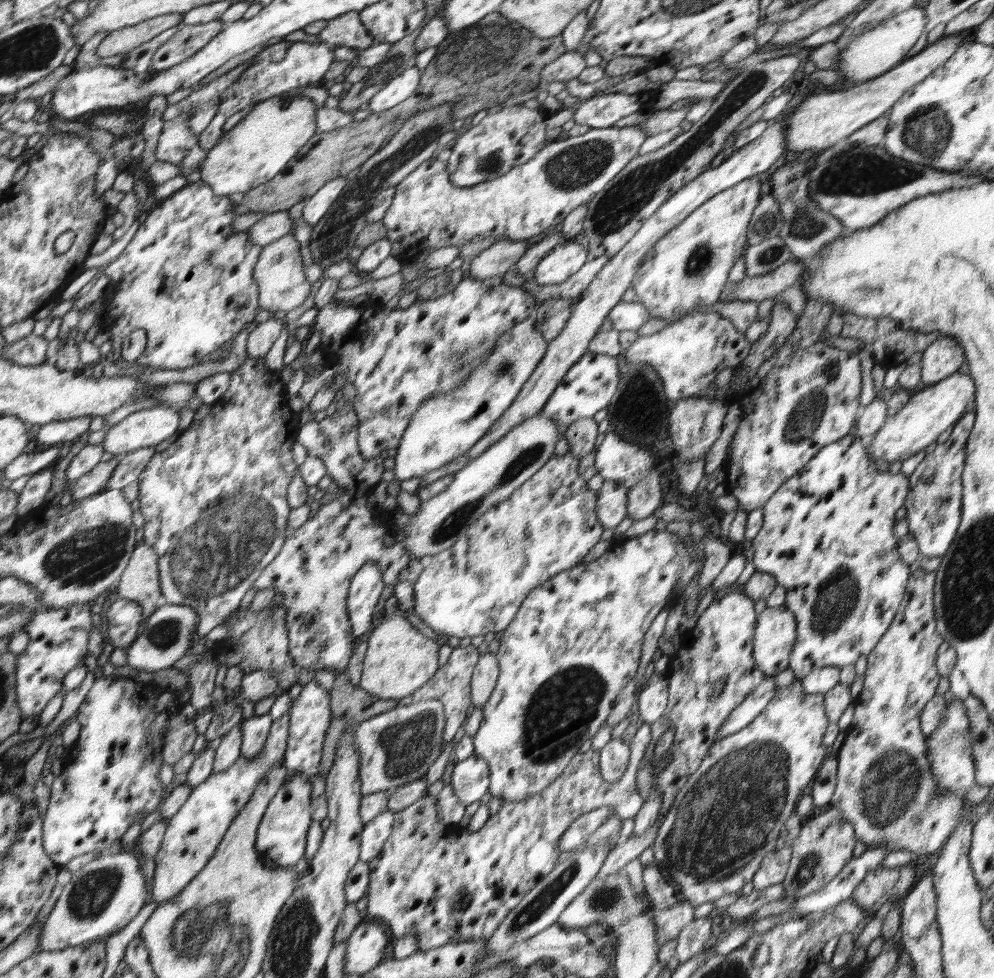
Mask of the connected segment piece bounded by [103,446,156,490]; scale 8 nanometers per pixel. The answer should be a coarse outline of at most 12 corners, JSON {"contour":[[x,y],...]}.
{"contour":[[144,447],[123,455],[107,482],[122,490],[141,475],[156,454]]}

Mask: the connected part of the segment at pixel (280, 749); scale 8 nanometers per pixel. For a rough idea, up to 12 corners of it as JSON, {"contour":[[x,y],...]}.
{"contour":[[289,712],[264,751],[194,787],[167,822],[153,900],[176,896],[217,852],[266,772]]}

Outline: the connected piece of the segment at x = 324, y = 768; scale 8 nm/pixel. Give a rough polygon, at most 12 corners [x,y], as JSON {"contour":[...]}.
{"contour":[[338,675],[330,696],[331,725],[318,776],[327,777],[342,731],[392,710],[379,699]]}

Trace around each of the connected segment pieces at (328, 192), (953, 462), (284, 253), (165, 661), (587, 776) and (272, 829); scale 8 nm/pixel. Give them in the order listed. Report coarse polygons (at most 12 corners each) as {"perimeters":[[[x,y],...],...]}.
{"perimeters":[[[347,182],[326,183],[306,201],[300,220],[312,227],[328,214]],[[970,409],[909,476],[919,555],[942,557],[962,516]],[[302,240],[263,248],[254,268],[258,305],[298,312],[318,284]],[[162,605],[127,649],[128,666],[170,668],[196,649],[199,611]],[[650,725],[618,782],[587,748],[553,784],[436,840],[394,813],[367,920],[417,951],[493,936],[582,815],[635,818]],[[288,774],[263,814],[258,852],[280,867],[304,856],[312,783]]]}

